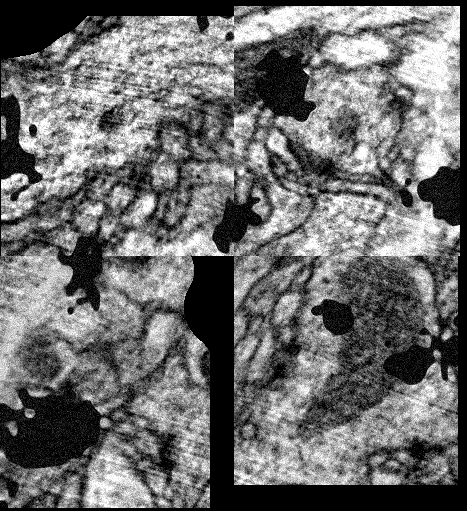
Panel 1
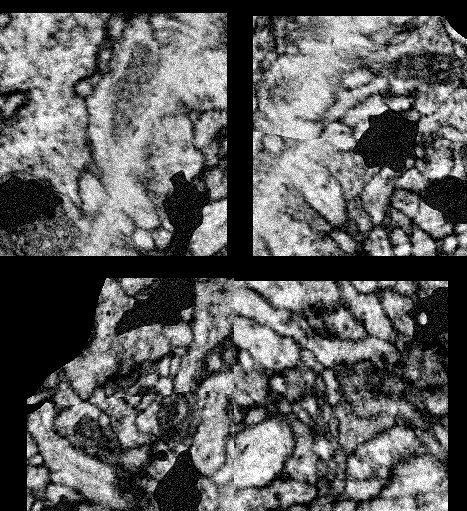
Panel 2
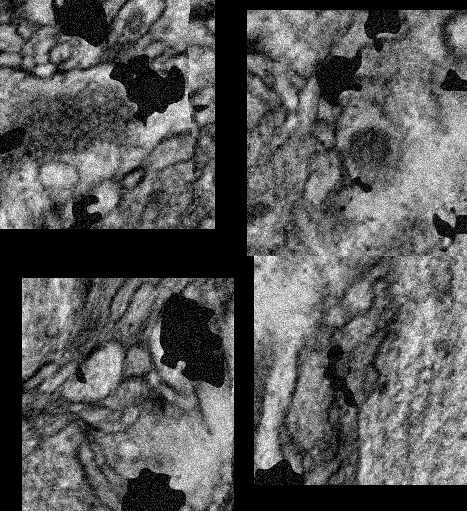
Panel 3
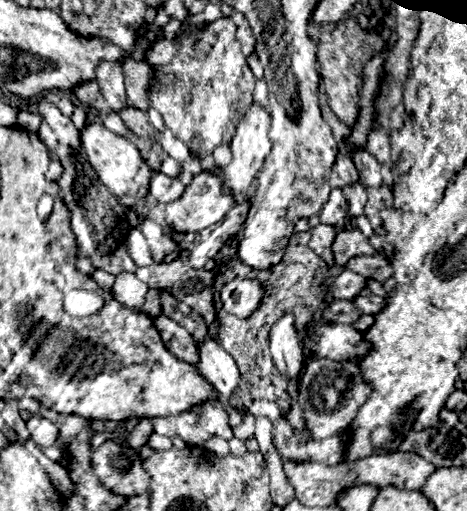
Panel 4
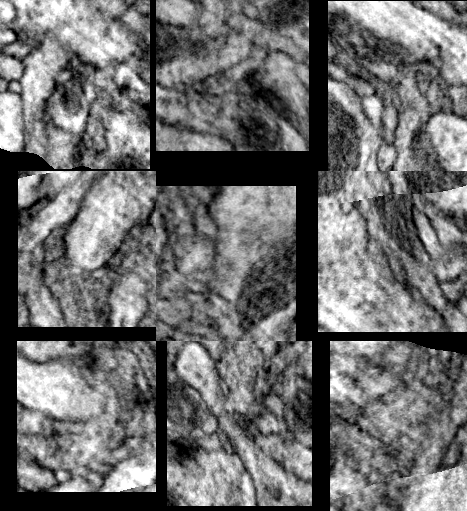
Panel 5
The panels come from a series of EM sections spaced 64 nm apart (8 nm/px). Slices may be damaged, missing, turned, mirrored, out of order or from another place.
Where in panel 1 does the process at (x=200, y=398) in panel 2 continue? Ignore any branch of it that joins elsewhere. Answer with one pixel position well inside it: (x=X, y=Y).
(x=156, y=477)

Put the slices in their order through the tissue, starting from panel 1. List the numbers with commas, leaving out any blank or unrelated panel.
1, 3, 4, 5, 2

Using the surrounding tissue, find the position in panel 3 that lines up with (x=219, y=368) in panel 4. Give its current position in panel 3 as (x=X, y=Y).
(x=252, y=146)

